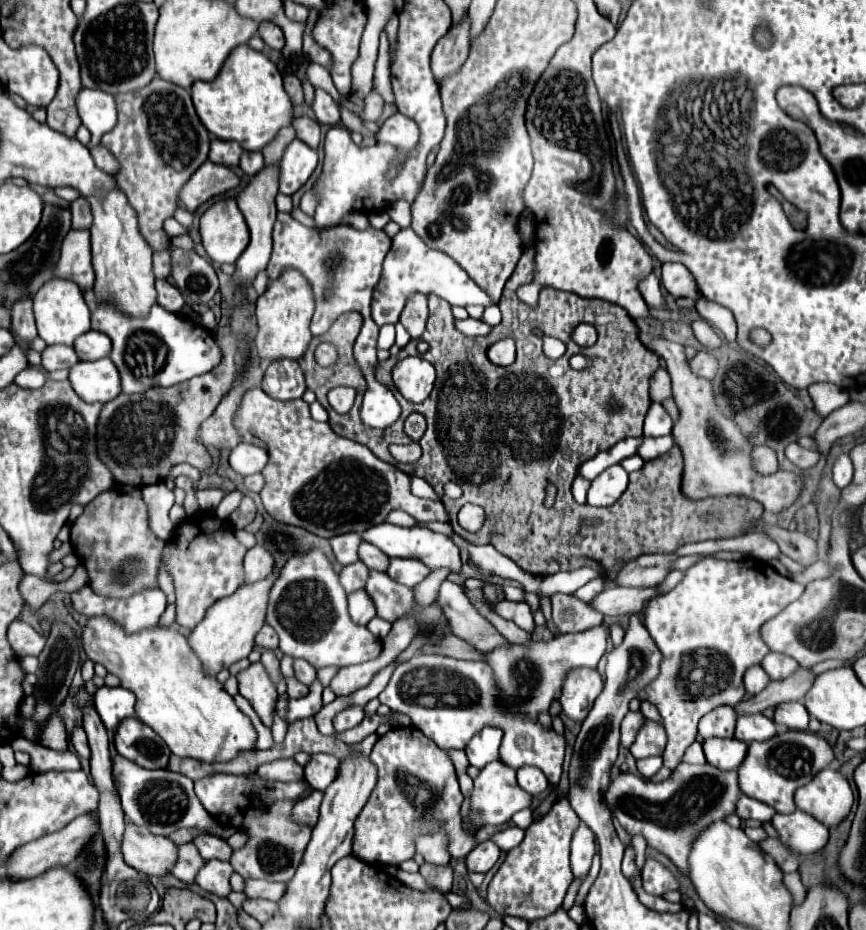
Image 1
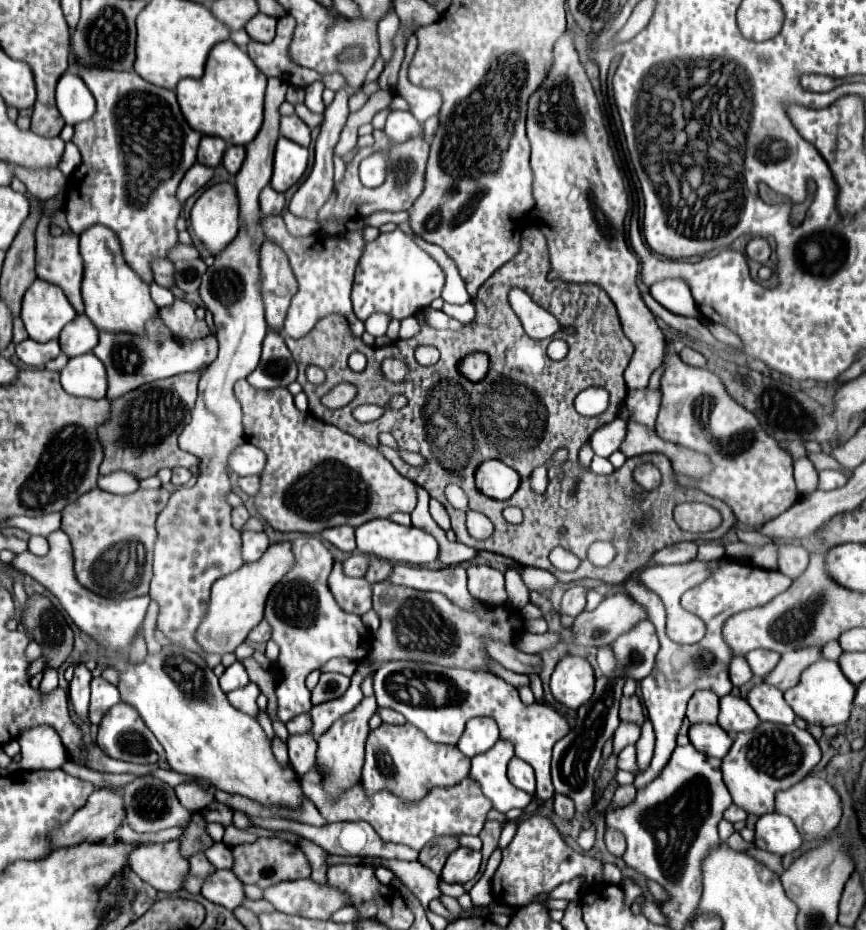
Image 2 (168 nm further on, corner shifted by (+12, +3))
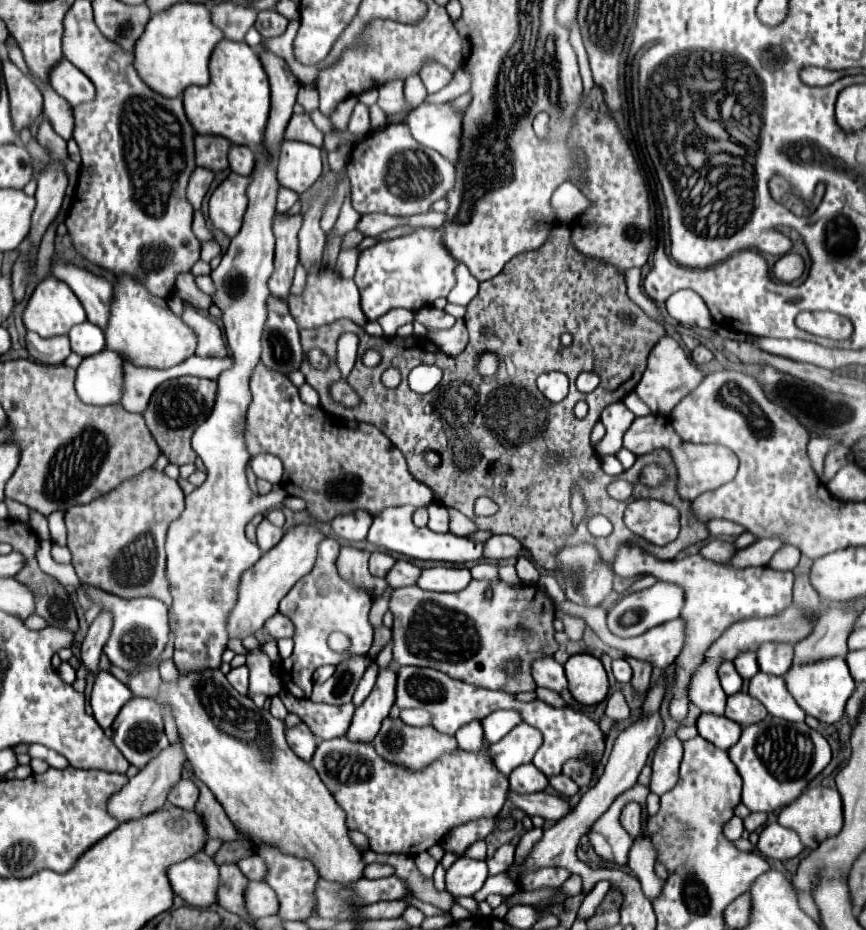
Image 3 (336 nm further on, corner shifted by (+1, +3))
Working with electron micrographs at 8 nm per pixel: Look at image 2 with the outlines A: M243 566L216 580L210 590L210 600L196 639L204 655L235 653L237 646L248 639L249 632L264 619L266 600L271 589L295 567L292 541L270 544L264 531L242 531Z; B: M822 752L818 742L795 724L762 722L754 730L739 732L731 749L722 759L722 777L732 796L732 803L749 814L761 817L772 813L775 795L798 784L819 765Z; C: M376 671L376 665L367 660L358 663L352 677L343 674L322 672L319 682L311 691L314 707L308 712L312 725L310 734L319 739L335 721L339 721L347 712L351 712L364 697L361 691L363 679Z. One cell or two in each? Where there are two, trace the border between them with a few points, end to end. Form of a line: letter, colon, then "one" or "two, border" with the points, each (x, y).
A: two, border (270, 544), (255, 561), (246, 561), (244, 563)
B: one
C: two, border (350, 677), (349, 685), (341, 695), (314, 705)

